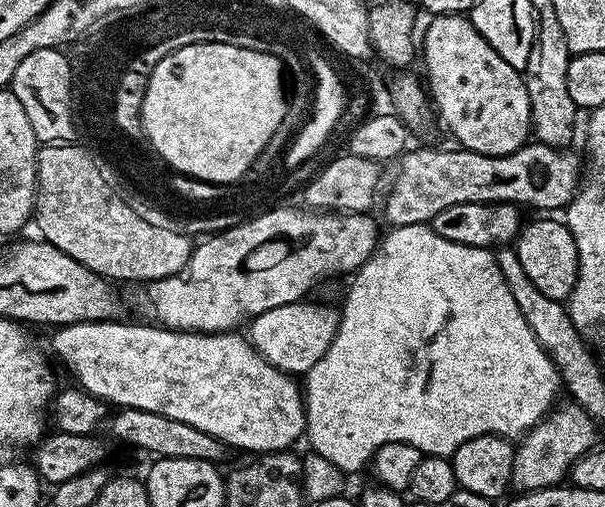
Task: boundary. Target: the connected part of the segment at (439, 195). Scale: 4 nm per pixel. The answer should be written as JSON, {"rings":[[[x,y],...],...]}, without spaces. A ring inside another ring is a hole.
{"rings":[[[528,142],[508,155],[482,155],[454,149],[438,151],[433,145],[408,149],[394,164],[395,176],[383,199],[383,215],[391,227],[430,224],[441,209],[466,203],[514,203],[520,209],[536,207],[539,213],[566,208],[581,186],[581,159],[571,149]]]}

